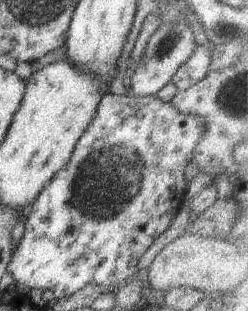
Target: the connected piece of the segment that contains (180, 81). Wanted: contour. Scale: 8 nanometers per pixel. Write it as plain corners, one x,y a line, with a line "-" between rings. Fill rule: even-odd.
196,46
194,53
183,63
172,78
172,83
178,91
190,89
203,77
209,74
211,50
203,46

